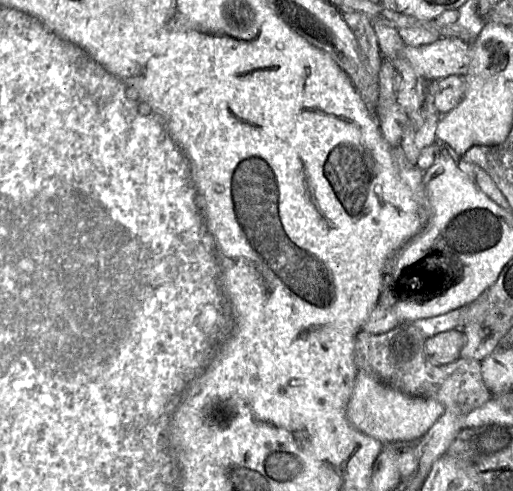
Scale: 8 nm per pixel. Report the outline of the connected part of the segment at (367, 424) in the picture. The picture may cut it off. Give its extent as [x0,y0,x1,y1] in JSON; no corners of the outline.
[347,371,445,444]

